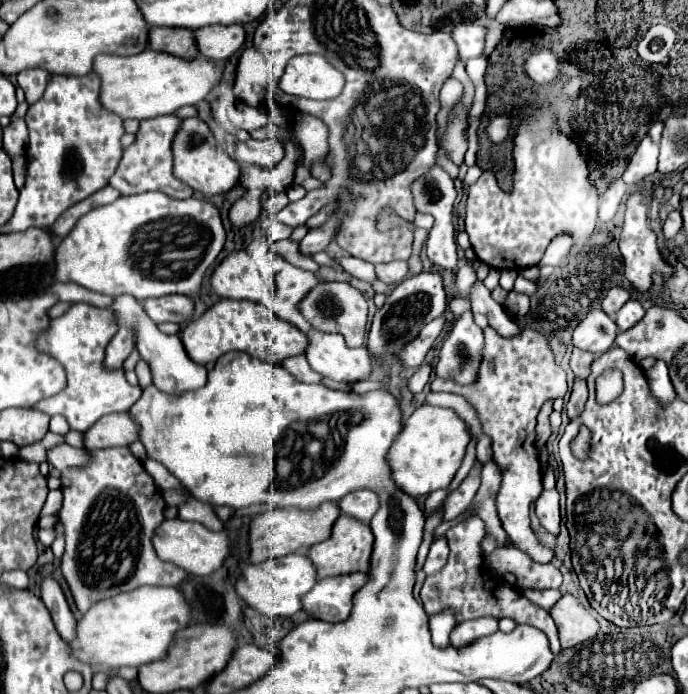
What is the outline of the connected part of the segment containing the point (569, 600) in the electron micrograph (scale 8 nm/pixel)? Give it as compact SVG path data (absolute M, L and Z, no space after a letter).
M562 595L548 613L558 627L562 647L576 647L600 631L598 621L572 595Z

